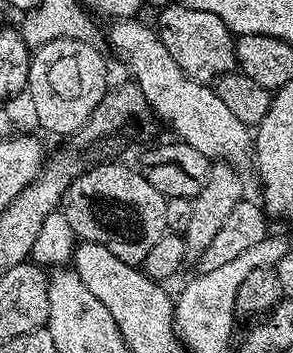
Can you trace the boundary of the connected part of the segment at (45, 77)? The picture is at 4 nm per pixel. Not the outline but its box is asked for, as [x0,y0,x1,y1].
[28,38,106,136]

